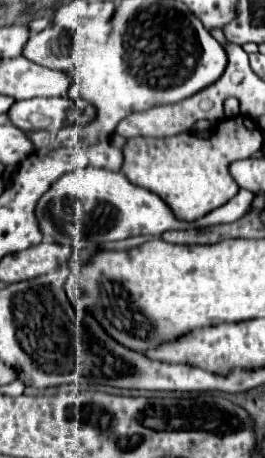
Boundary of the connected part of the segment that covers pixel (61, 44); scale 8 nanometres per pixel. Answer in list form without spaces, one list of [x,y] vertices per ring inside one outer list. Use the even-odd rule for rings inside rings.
[[[58,26],[32,34],[22,56],[52,70],[74,68],[74,60],[70,56],[70,42],[66,40],[66,30]]]

